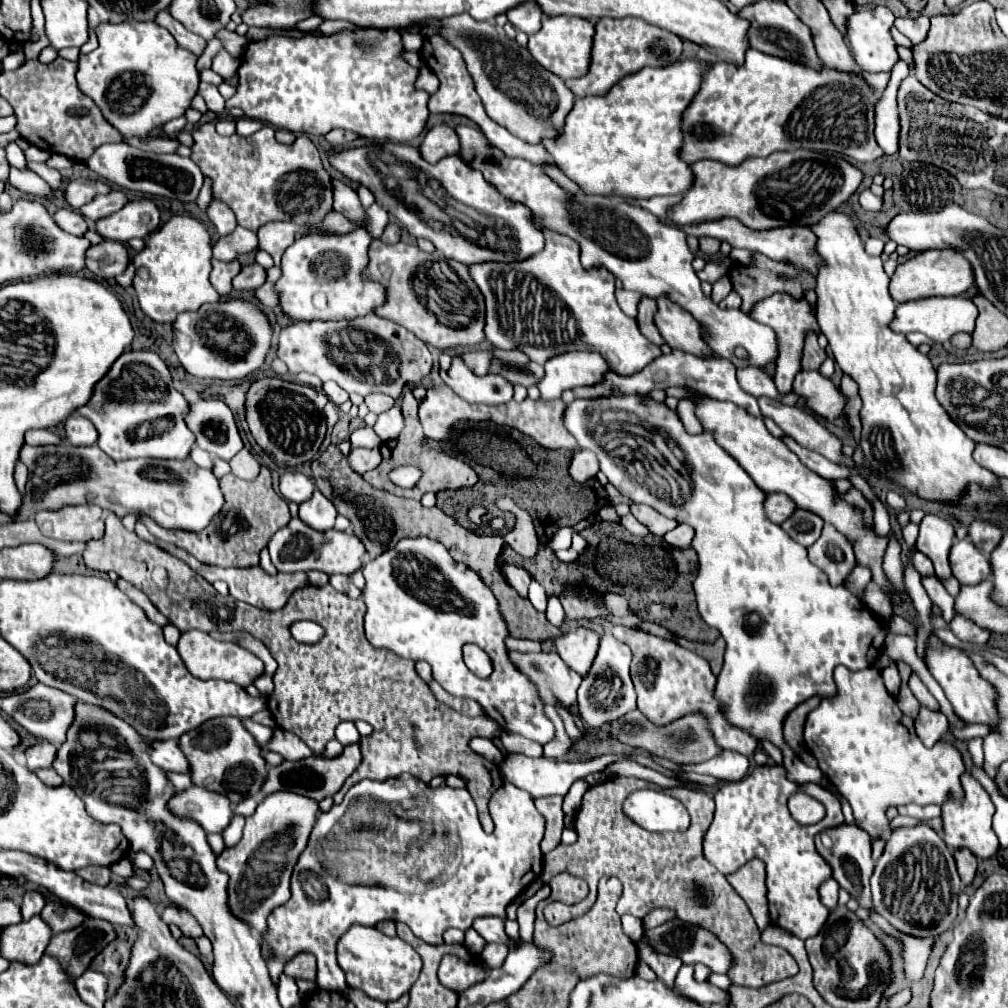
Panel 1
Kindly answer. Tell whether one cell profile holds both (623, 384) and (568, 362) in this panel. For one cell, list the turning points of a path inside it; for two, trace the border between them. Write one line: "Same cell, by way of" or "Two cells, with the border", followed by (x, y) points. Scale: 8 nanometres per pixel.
Two cells, with the border (562, 398), (562, 394), (569, 389), (579, 387), (593, 388), (600, 385), (602, 382), (605, 382), (605, 375), (610, 370)

